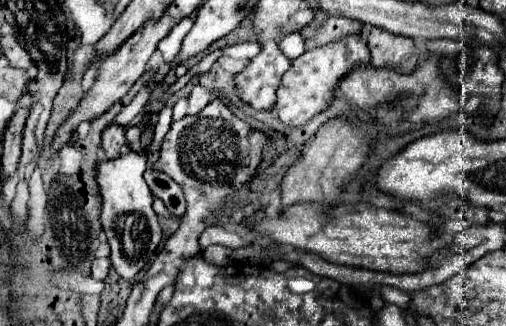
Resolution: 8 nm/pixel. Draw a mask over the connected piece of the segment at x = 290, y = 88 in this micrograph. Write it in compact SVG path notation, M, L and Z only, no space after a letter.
M361 33L345 35L327 45L305 51L301 57L297 57L291 63L289 71L283 75L281 85L277 89L275 111L277 111L279 119L289 127L297 127L297 125L303 125L305 121L309 121L313 115L317 115L319 111L323 111L327 107L327 103L333 95L333 87L337 85L337 79L347 75L351 71L351 67L355 67L357 63L369 63L369 57L371 55L369 55L367 43Z

